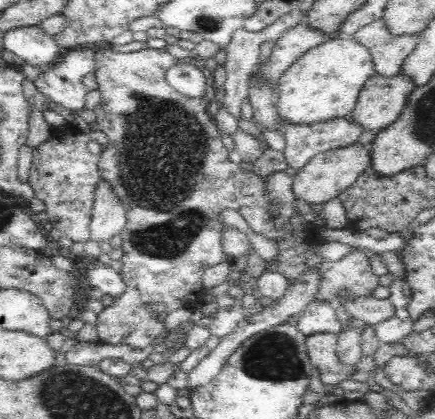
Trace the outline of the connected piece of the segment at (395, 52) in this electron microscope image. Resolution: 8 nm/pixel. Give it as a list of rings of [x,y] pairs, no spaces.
[[[381,19],[363,26],[349,36],[371,55],[371,65],[375,75],[393,78],[398,74],[403,60],[411,54],[418,36],[394,37],[383,29]]]

